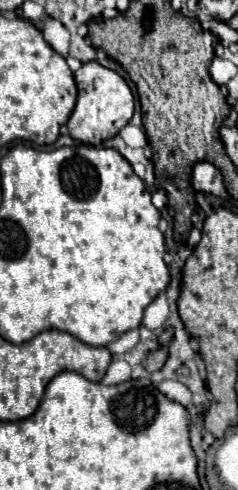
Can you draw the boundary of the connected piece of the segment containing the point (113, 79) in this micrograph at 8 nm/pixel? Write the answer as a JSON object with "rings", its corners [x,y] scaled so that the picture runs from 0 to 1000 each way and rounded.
{"rings":[[[412,124],[353,129],[311,149],[311,161],[328,173],[328,206],[277,259],[303,284],[412,300],[429,288],[496,276],[496,267],[555,243],[555,231],[563,231],[555,186],[487,145],[429,137]]]}

